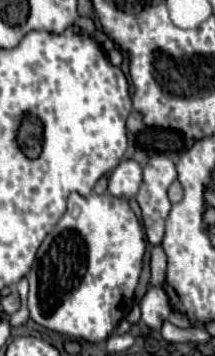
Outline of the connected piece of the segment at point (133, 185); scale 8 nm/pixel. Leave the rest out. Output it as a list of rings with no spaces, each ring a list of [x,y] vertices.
[[[121,160],[121,164],[109,176],[107,192],[111,196],[133,198],[141,186],[141,180],[143,180],[141,166],[135,160]]]

